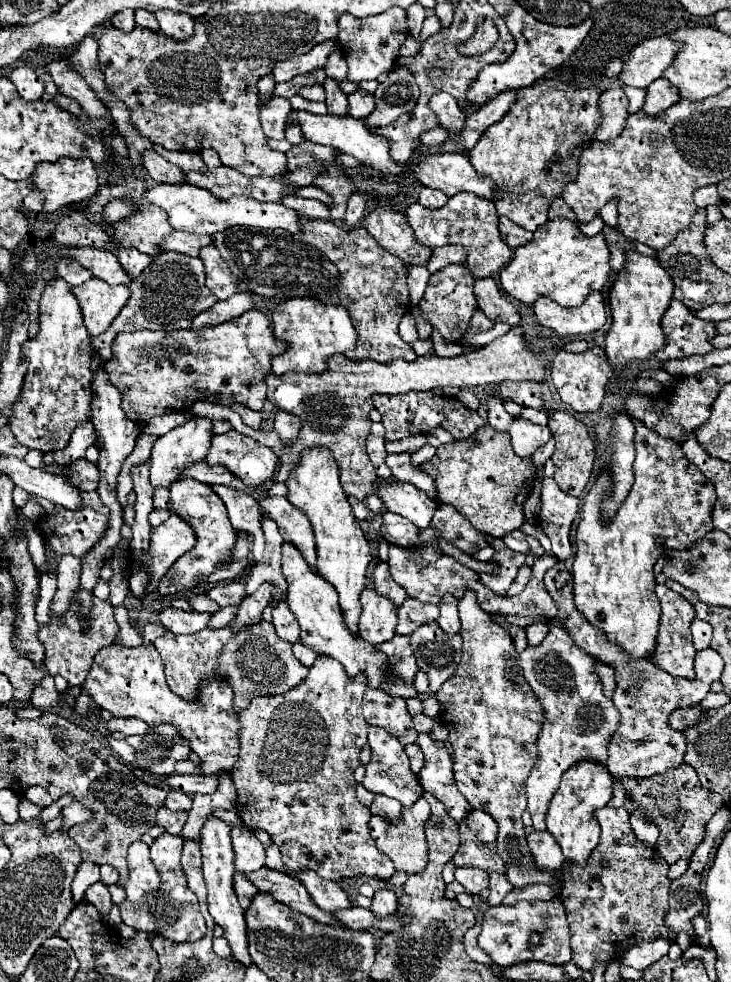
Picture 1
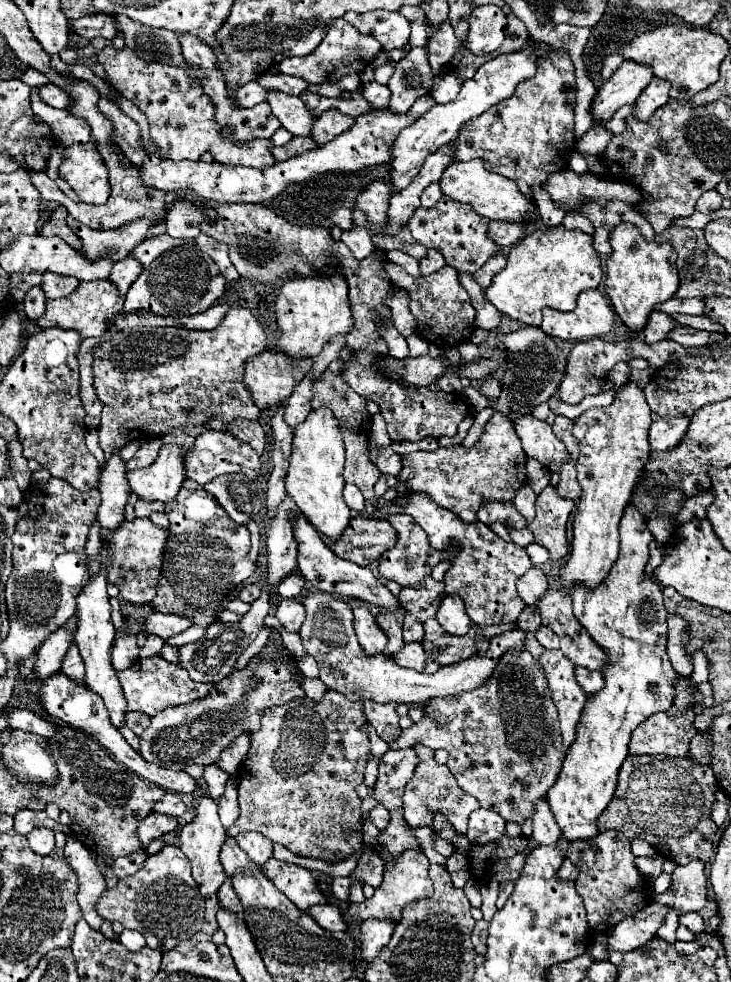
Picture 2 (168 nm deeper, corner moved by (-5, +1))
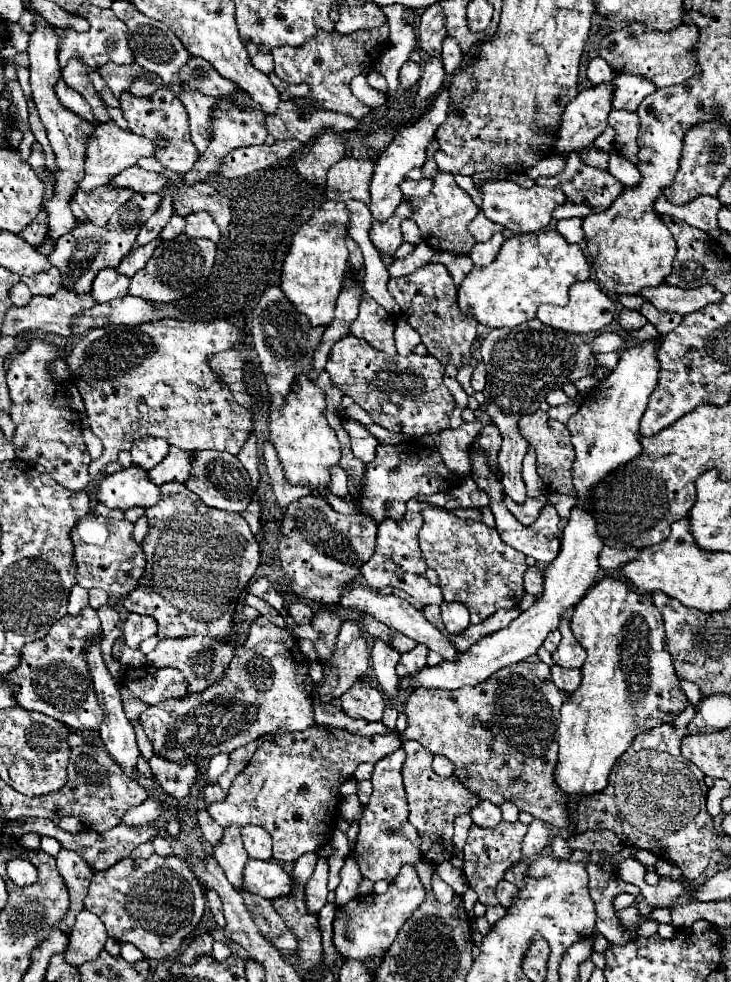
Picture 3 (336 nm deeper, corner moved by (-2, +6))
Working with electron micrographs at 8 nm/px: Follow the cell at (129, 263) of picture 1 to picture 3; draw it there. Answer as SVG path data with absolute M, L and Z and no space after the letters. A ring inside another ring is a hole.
M103 270L97 274L93 288L91 288L91 296L95 298L97 304L101 302L109 302L113 298L123 298L129 290L129 278L119 274L117 270Z

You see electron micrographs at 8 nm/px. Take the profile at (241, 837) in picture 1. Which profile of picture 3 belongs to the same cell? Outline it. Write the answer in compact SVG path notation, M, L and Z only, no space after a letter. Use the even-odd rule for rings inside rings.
M243 826L241 828L243 846L249 858L271 860L271 836L261 826Z

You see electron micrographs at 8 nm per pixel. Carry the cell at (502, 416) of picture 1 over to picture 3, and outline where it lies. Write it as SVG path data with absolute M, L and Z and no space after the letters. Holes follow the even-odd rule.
M483 362L475 364L475 368L473 368L471 388L473 388L473 390L483 390L483 388L485 388L485 366L483 366Z

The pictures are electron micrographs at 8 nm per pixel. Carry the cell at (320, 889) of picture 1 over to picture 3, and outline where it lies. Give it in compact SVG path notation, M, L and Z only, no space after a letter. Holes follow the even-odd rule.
M247 860L243 868L243 890L261 898L281 898L291 892L291 878L275 860Z

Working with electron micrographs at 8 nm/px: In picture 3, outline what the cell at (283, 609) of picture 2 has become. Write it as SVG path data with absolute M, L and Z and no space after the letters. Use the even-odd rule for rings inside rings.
M295 602L295 604L291 604L287 610L289 610L289 616L291 616L297 624L309 624L311 618L313 618L313 610L311 610L307 604L303 604L303 602Z

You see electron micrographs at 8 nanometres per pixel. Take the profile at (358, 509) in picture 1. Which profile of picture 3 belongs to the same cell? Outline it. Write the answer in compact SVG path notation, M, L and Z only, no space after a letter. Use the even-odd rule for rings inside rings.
M337 464L331 468L331 484L329 484L331 494L345 498L349 494L349 484L347 484L347 474L345 470L341 470Z

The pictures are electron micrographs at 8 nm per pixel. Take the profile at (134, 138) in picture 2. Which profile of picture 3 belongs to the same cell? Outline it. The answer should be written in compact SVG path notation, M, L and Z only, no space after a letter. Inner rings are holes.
M69 60L65 68L61 68L61 78L67 86L71 86L73 90L77 90L91 106L93 114L95 114L95 122L105 122L109 120L109 114L105 110L105 104L103 100L99 98L99 94L95 92L91 80L89 80L89 74L87 74L87 66L81 64L79 60Z

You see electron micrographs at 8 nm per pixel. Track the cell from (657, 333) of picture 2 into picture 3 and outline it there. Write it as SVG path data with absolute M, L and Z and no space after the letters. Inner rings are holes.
M623 308L621 314L619 314L619 318L617 318L617 322L621 324L621 328L625 328L629 332L629 330L639 330L641 326L645 326L647 318L639 310L627 310L627 308Z

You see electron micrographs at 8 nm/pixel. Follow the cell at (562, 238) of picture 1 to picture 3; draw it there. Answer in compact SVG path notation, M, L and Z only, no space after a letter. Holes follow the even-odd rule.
M555 230L517 234L505 240L495 262L481 268L473 266L457 288L457 304L463 314L473 316L483 326L513 328L533 320L539 304L565 306L569 286L581 280L589 280L589 264L579 244L567 244Z

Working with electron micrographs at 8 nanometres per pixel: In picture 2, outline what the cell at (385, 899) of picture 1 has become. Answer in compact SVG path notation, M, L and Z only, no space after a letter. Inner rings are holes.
M366 919L362 923L362 935L360 935L360 953L364 957L364 961L372 961L382 947L386 947L386 943L390 941L392 937L392 931L394 931L394 921L388 919Z

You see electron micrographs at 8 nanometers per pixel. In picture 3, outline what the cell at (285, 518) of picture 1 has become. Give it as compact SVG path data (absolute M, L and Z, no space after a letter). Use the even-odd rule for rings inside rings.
M351 586L349 590L343 592L341 604L343 604L343 606L355 606L355 608L359 608L361 612L365 612L365 614L373 616L375 620L383 622L385 626L399 630L401 634L413 638L413 640L419 642L419 644L425 644L425 646L427 646L429 650L433 650L433 652L439 652L439 654L441 654L445 660L449 660L449 662L451 662L451 660L457 662L457 658L459 658L459 652L457 652L455 646L447 640L447 636L445 636L439 628L435 628L431 622L427 622L427 618L423 618L423 612L417 610L417 608L413 608L407 600L401 600L401 598L397 598L397 596L393 596L393 594L381 596L379 592L375 592L375 590L371 590L371 588Z

